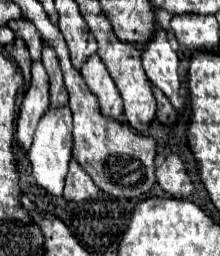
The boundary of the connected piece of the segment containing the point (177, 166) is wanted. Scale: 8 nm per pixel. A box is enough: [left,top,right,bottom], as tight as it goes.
[156,154,192,198]

